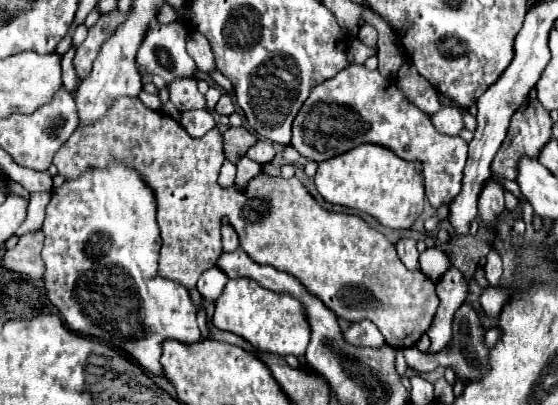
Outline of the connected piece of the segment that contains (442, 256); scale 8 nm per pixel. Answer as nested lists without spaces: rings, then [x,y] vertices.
[[[437,245],[422,251],[418,261],[420,267],[422,267],[422,271],[424,271],[434,283],[436,283],[436,281],[444,275],[444,271],[450,267],[448,255]]]

